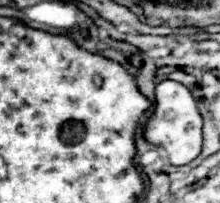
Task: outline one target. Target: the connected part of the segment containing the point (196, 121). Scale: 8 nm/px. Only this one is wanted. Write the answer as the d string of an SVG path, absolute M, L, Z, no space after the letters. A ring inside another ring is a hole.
M164 80L156 88L156 110L146 122L144 136L148 142L158 144L166 150L172 164L188 164L192 162L202 148L202 116L198 112L196 100L190 94L190 90L174 80Z

